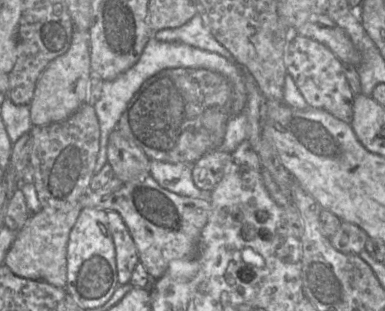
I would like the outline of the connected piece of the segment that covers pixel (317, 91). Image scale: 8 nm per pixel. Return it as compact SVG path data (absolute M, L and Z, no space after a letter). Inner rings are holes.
M291 36L285 48L284 63L308 107L324 110L350 125L355 95L345 77L342 62L329 48L305 36Z

